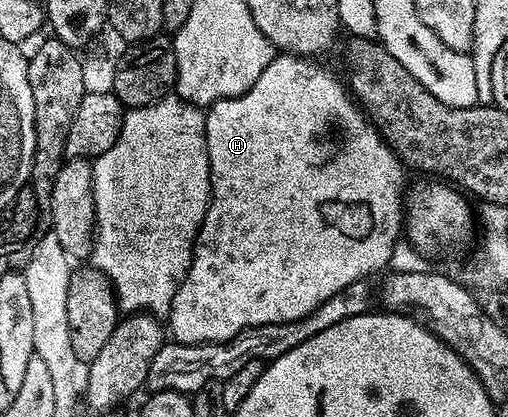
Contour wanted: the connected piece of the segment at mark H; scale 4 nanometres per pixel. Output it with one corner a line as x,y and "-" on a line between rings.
289,53
275,54
273,61
264,69
264,73
257,78
256,83
252,85
242,96
234,96
231,99
222,99
215,101
206,111
206,140
208,141
208,161
210,162
210,207
206,210
206,216
202,222
202,228
198,230
198,240
194,242
194,256
190,262
190,268
186,271
184,281
176,289
176,297
172,297
172,305
170,306
170,314
168,316
168,331
172,334
173,342
184,343
187,345
197,345
199,343
227,343
232,337
236,337
240,332
259,327
260,325
276,325
277,323
287,323
288,321
296,321
308,317
308,313
315,311
320,305
324,305
324,301
328,301
328,297
332,297
336,293
340,293
348,285
352,285
361,279
369,280
370,275
374,275
377,271
385,272
386,266
390,263
390,258
394,255
394,246
398,243
398,234
401,236
404,231
404,196
407,194
406,187
407,168
404,166
398,155
390,148
389,143
382,136
382,132
367,116
364,114
363,108
352,98
351,92
347,90
342,83
329,71
326,67
321,67
318,61
310,57
299,57

